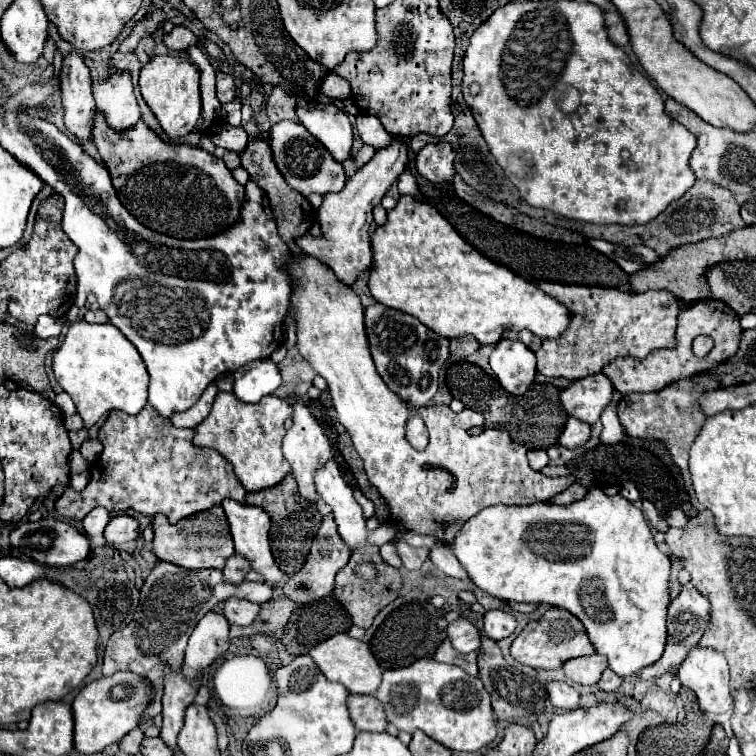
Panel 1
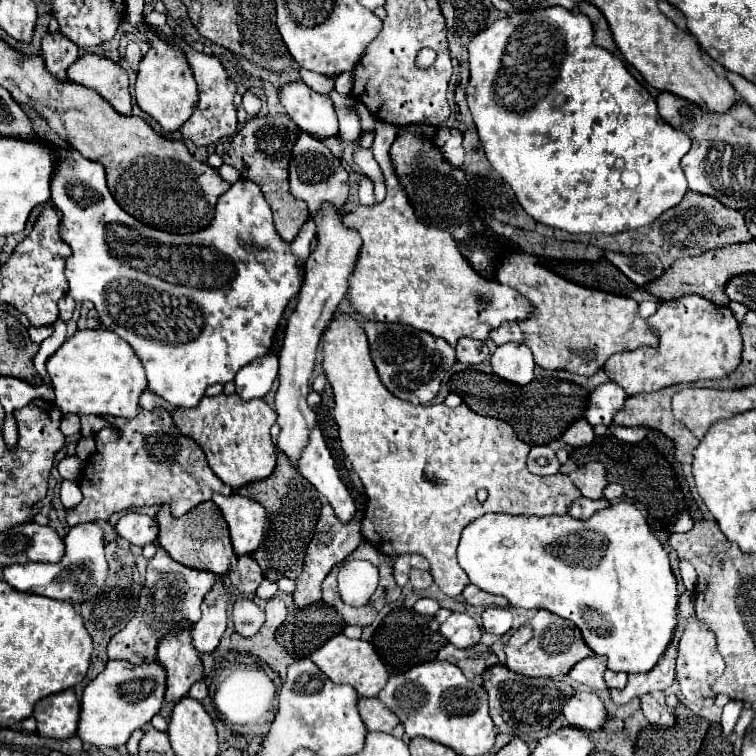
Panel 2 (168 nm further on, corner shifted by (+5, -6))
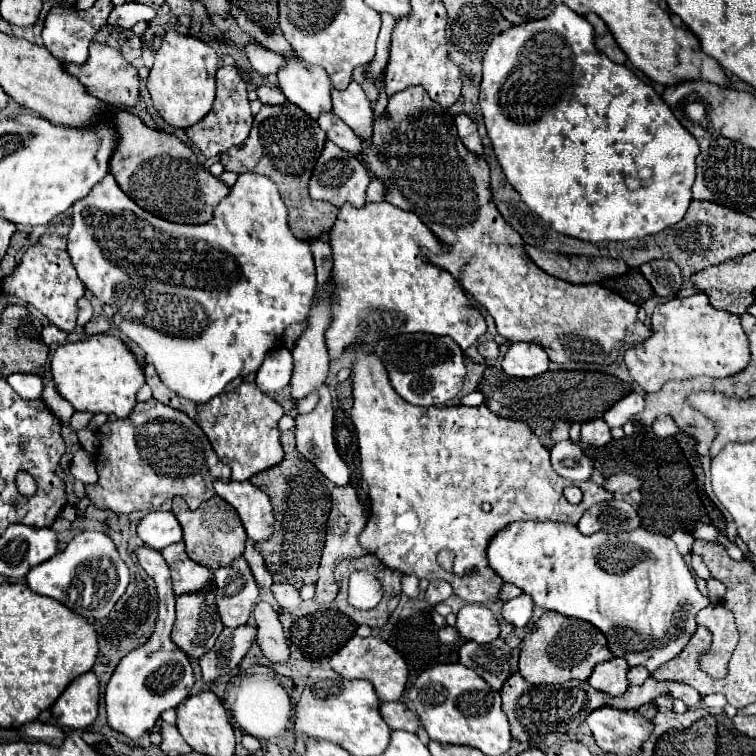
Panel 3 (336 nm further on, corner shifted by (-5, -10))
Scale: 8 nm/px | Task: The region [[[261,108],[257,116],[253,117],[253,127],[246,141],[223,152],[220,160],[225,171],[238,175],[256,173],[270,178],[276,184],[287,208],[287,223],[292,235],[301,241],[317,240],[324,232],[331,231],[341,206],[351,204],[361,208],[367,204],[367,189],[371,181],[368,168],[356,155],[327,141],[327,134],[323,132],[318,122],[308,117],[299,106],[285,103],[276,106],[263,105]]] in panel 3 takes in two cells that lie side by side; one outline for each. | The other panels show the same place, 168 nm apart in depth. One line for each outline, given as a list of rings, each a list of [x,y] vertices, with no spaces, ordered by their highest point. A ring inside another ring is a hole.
[[[295,104],[263,105],[261,108],[253,117],[253,127],[246,141],[223,152],[220,160],[225,171],[238,175],[256,173],[270,178],[287,208],[287,223],[292,235],[301,241],[317,240],[324,232],[331,231],[339,212],[334,205],[313,200],[309,195],[312,170],[327,142],[327,134]]]
[[[333,142],[324,144],[319,159],[316,159],[309,181],[309,195],[313,200],[328,202],[337,209],[345,204],[361,208],[367,204],[367,189],[371,178],[367,166],[356,155],[340,149]]]

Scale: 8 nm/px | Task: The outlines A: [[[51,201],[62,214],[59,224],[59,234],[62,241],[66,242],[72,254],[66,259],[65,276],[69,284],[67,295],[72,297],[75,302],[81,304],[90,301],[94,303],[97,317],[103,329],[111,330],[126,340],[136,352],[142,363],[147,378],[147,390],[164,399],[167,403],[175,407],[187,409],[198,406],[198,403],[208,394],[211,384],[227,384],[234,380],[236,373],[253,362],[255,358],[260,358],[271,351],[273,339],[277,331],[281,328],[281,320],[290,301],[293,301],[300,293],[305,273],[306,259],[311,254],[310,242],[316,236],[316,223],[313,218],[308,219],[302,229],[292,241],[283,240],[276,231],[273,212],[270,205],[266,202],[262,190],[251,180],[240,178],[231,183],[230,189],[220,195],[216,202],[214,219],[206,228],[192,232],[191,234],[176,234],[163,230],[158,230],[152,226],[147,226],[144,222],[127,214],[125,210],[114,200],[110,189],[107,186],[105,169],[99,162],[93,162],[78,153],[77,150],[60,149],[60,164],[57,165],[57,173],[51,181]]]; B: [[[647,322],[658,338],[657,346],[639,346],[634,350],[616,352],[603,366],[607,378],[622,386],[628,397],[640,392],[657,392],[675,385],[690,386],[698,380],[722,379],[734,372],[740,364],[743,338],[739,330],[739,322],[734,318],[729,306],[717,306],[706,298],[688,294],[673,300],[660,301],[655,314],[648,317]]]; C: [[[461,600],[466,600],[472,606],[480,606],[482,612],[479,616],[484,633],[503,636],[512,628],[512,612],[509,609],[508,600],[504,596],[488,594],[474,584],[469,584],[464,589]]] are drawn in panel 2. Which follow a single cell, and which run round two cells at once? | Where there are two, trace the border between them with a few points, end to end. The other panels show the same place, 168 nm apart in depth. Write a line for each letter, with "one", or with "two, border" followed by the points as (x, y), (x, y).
A: one
B: one
C: two, border (508, 607), (489, 605), (481, 608)

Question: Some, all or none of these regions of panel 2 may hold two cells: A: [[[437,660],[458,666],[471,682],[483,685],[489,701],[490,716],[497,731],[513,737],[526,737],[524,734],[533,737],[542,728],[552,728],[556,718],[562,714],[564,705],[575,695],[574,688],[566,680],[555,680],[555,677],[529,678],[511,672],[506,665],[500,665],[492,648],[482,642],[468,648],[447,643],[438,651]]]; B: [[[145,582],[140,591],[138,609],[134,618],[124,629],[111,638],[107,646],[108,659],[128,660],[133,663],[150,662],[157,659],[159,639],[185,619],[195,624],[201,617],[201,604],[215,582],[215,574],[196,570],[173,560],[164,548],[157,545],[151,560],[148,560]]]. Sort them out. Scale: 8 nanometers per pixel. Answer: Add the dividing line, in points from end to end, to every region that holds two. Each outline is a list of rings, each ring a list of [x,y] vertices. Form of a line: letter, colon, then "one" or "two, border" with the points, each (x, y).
A: two, border (499, 665), (491, 665), (481, 675), (483, 684)
B: one

